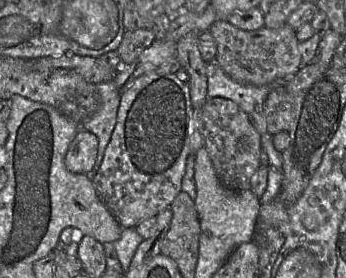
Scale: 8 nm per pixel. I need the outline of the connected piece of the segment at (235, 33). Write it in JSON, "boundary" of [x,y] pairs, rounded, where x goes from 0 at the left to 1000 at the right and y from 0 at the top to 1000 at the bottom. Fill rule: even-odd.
{"boundary":[[[627,68],[604,115],[627,162],[621,223],[668,284],[691,299],[754,309],[801,284],[838,284],[876,234],[855,112],[827,83],[801,104],[760,97],[708,112],[653,72]]]}

